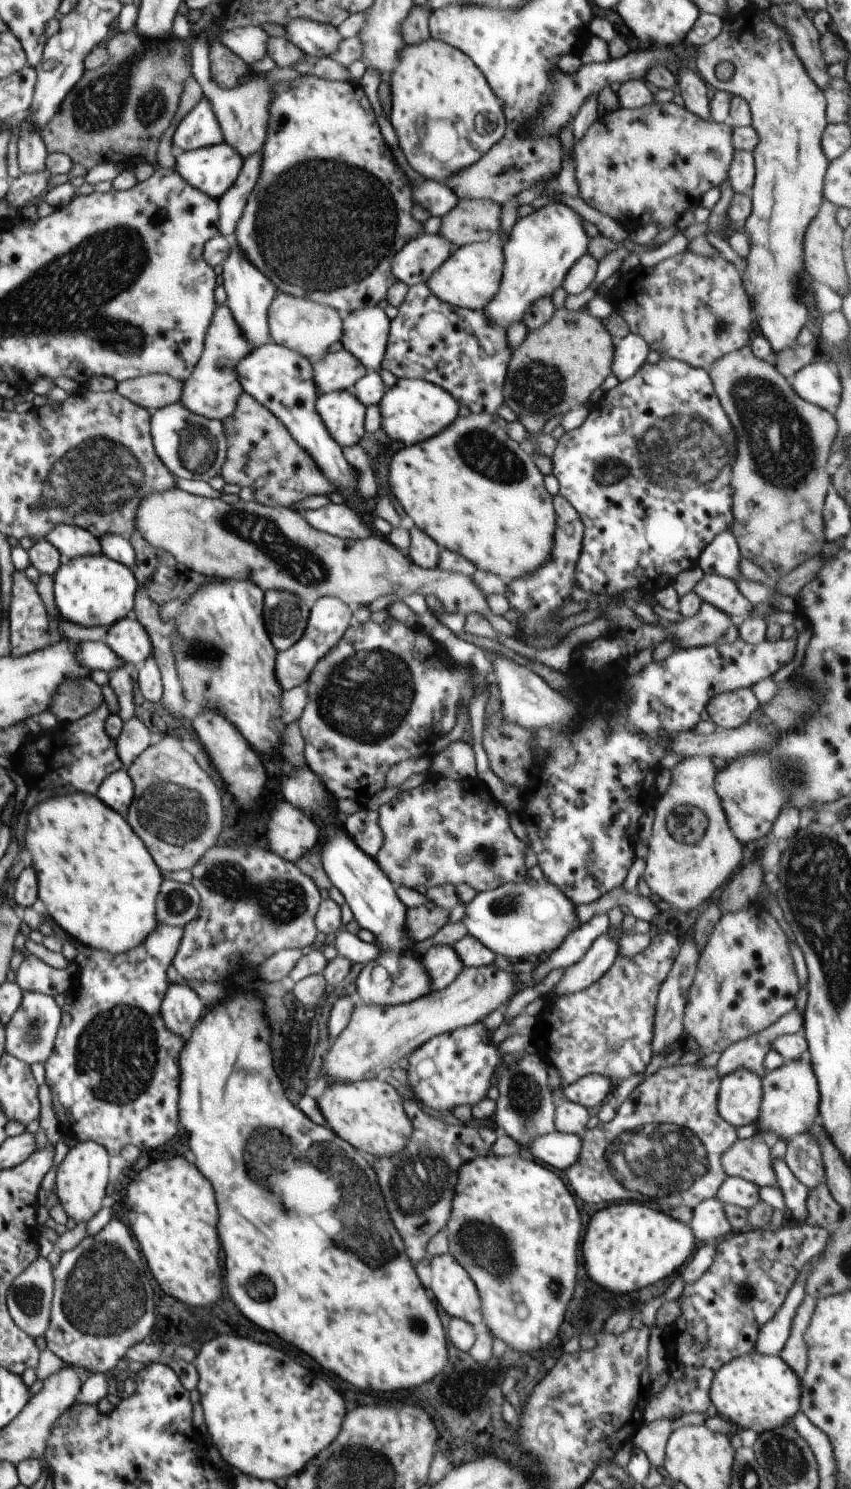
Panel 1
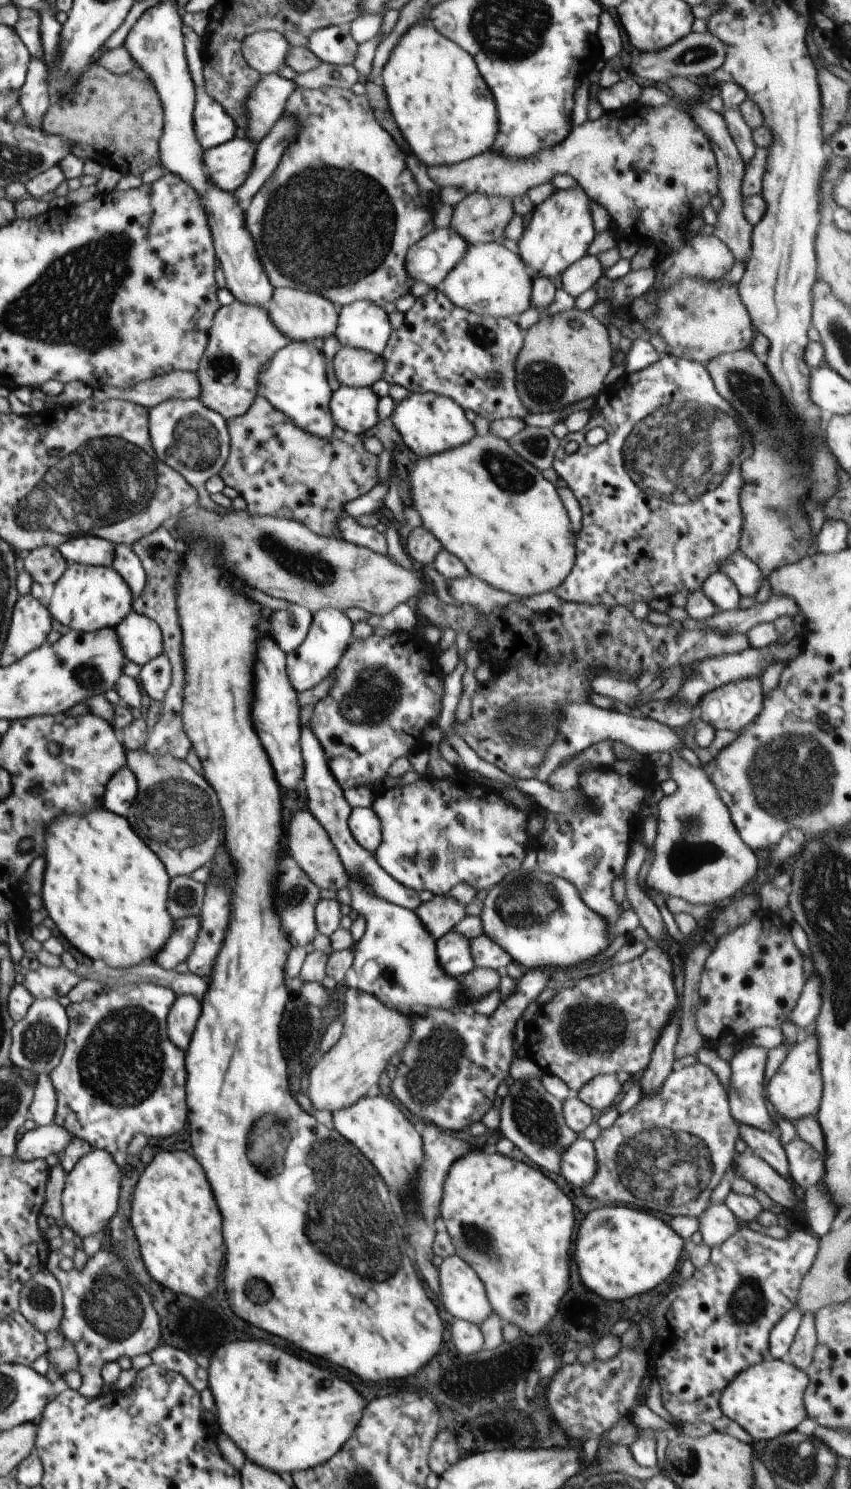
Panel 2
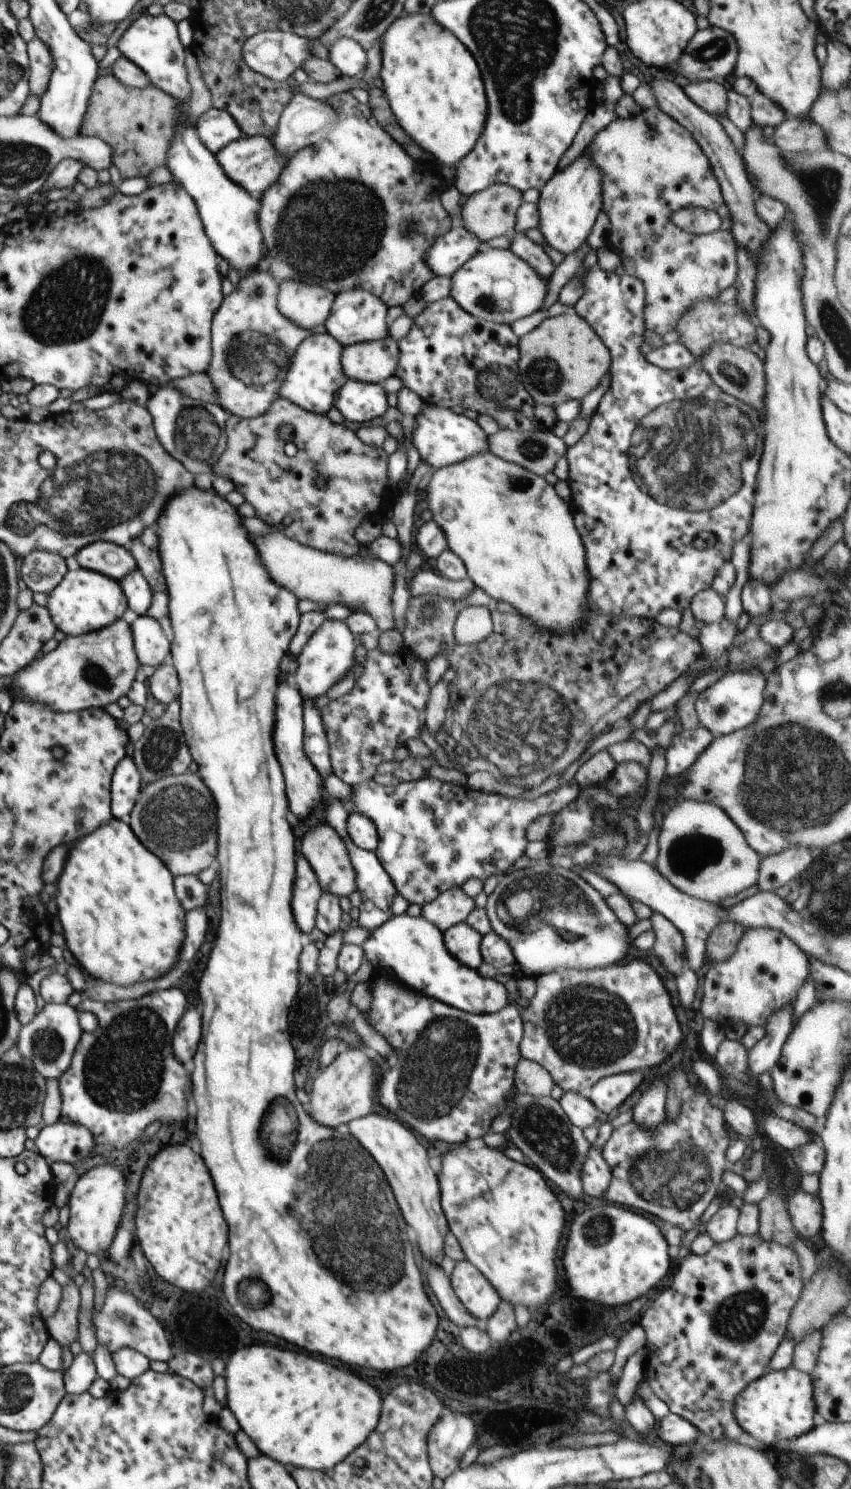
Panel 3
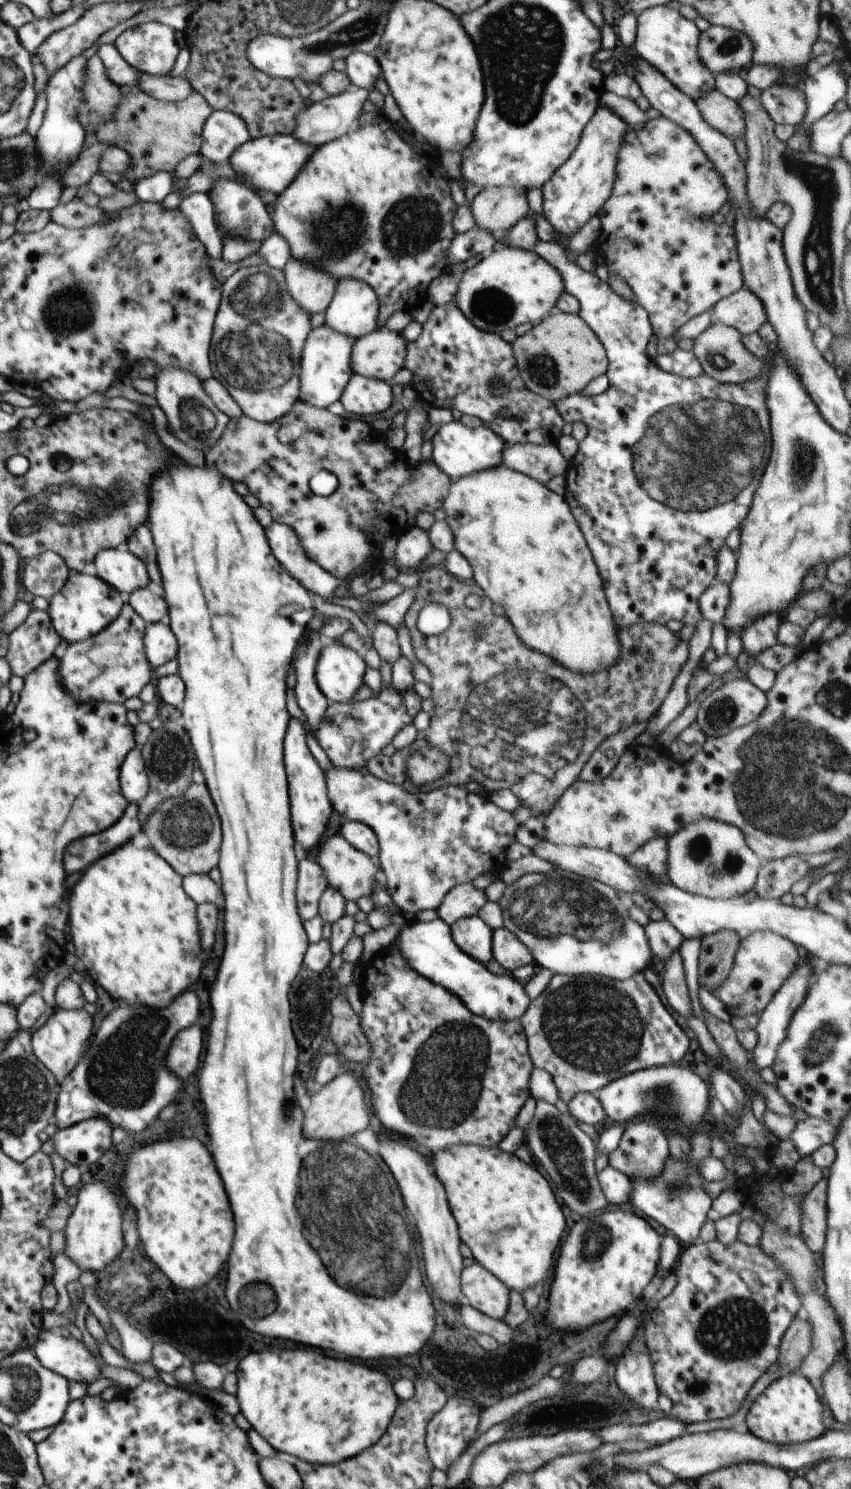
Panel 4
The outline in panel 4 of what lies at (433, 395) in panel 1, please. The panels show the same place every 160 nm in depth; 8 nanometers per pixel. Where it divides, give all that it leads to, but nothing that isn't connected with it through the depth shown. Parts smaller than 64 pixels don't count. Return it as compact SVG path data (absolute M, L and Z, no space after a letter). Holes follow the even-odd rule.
M453 420L442 425L431 441L433 442L432 460L452 481L457 481L459 478L475 472L503 465L502 455L505 449L505 440L483 424L472 428L463 425L460 421Z

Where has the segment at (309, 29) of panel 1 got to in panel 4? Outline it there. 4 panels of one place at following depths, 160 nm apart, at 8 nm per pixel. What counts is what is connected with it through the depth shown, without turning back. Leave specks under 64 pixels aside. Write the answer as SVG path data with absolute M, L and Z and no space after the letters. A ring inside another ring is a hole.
M353 52L345 59L346 71L352 86L374 90L377 80L382 77L379 62L368 53Z

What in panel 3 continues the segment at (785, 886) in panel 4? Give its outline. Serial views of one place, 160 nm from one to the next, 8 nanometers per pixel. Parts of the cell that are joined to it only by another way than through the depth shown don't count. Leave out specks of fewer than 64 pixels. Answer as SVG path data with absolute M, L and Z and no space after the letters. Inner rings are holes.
M794 845L781 853L763 857L759 866L757 885L760 891L774 892L784 884L793 884L814 861L806 847Z

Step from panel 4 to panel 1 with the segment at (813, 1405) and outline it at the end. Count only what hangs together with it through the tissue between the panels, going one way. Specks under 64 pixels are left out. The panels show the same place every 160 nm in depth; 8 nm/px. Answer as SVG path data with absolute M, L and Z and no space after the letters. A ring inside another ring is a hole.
M758 1351L739 1356L716 1371L709 1392L711 1401L715 1404L720 1417L728 1419L732 1424L742 1428L752 1428L762 1434L789 1424L791 1418L800 1411L802 1382L799 1376L782 1360L779 1355L765 1355Z

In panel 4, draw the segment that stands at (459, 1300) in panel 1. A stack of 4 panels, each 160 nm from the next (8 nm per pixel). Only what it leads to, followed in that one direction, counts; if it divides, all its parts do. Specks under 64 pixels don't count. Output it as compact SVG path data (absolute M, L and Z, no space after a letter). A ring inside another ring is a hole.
M480 1263L464 1267L461 1287L465 1301L472 1307L496 1320L505 1317L510 1289Z

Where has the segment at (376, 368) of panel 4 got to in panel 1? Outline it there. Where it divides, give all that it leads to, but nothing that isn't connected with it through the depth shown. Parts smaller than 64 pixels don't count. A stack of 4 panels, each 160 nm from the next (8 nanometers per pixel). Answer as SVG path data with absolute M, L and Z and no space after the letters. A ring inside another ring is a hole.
M341 349L335 353L328 353L319 362L313 363L313 379L318 387L319 394L336 391L352 390L353 386L367 375L369 370L346 349Z

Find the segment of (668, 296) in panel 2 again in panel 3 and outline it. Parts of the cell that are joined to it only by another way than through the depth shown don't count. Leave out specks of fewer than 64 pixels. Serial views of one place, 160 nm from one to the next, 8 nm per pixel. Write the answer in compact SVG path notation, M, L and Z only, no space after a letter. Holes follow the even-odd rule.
M712 300L694 303L679 320L676 330L679 332L680 344L684 345L700 360L701 356L716 343L730 343L737 347L750 348L756 342L755 327L757 323L750 320L741 308L734 304L719 304Z

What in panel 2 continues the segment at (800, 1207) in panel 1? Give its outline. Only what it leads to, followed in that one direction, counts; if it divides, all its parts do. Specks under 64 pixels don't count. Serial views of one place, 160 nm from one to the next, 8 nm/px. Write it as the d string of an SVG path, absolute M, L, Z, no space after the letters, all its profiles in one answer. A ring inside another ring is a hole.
M739 1124L739 1138L749 1146L754 1155L765 1160L780 1176L790 1179L789 1162L780 1138L775 1138L765 1130L750 1125Z

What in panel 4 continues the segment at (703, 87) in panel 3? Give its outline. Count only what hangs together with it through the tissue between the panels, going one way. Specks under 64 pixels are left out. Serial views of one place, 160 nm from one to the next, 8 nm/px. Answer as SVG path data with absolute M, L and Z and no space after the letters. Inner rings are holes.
M710 91L696 102L704 120L727 139L736 140L745 136L743 110L735 100L724 96L720 91Z

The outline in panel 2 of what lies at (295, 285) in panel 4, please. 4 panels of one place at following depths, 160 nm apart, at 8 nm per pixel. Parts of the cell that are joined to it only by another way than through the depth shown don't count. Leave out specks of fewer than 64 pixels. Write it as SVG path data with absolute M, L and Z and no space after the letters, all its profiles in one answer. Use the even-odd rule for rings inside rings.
M275 288L272 298L267 302L266 309L276 328L285 334L291 341L311 341L317 338L323 341L325 338L335 334L337 329L337 318L339 315L338 307L324 296L315 292L306 292L293 288Z

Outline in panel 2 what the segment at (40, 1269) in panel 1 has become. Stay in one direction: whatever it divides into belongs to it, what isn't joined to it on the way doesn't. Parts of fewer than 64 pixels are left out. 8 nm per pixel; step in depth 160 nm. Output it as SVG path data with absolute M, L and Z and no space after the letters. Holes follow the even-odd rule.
M44 1269L24 1283L19 1309L24 1318L44 1334L59 1328L64 1316L63 1292L52 1272Z

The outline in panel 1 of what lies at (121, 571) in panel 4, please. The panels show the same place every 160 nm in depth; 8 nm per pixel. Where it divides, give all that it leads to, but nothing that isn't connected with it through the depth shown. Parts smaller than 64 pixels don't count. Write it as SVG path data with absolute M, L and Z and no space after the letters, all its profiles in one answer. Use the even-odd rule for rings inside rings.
M56 525L44 538L58 550L64 560L103 554L100 539L77 526Z

